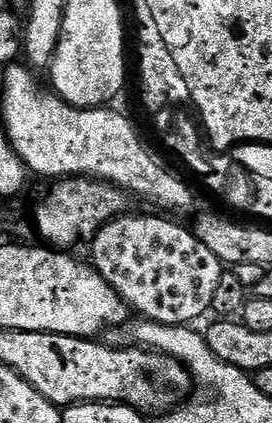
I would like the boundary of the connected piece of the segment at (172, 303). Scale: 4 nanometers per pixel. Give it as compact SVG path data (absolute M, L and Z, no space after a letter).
M121 214L111 220L102 230L98 230L90 241L92 257L90 263L96 272L106 278L108 285L127 301L136 313L141 312L145 321L153 324L174 324L192 326L196 319L211 309L214 302L214 289L218 287L218 278L226 270L220 259L197 238L191 227L183 228L172 220L163 220L160 216L128 216Z

